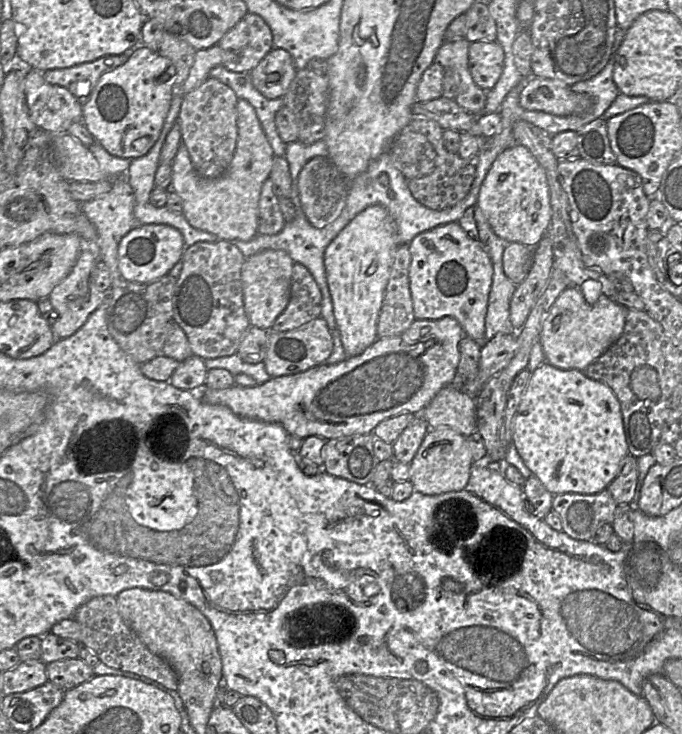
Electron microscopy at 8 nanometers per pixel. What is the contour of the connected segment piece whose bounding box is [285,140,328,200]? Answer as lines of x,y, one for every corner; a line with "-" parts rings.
318,140
312,144
304,144
299,141
286,145
285,157
289,165
292,178
292,198
298,198
298,175
304,165
315,157
327,157
328,149
324,140

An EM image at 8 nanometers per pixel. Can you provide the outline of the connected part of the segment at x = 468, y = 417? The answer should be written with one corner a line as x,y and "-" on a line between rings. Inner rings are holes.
446,386
422,410
421,416
430,429
451,428
466,437
477,430
476,398

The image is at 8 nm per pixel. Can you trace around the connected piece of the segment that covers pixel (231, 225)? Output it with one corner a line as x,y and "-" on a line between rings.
239,99
238,103
237,103
237,114
238,114
237,115
237,126
238,126
237,145
236,145
234,157
232,159
230,166
229,166
228,170
226,171
226,173
223,176
216,178
216,179
207,179
207,178
200,176
193,167
189,152
188,152
186,146
182,143
182,135
181,135
181,145
172,162
172,183
171,183
171,191
175,192
176,194
178,194
181,197
181,199
183,201
183,212
182,213
192,227
194,227
198,230
212,233
212,234
218,236
222,240
231,241
231,242
237,241
237,240
249,241
249,240
253,239
257,234
259,234
258,233
258,214
259,214
260,193
261,193
261,189
262,189
264,182
267,179
269,179
269,177
270,177
273,161
275,158
273,149
268,141
268,138
262,128
262,125
258,119
258,116
256,114
255,109
253,108
253,106
247,100

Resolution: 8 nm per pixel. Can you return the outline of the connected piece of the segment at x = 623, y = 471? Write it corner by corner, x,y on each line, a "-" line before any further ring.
627,454
620,463
618,474
607,490
617,504
630,504
634,498
638,483
637,458

